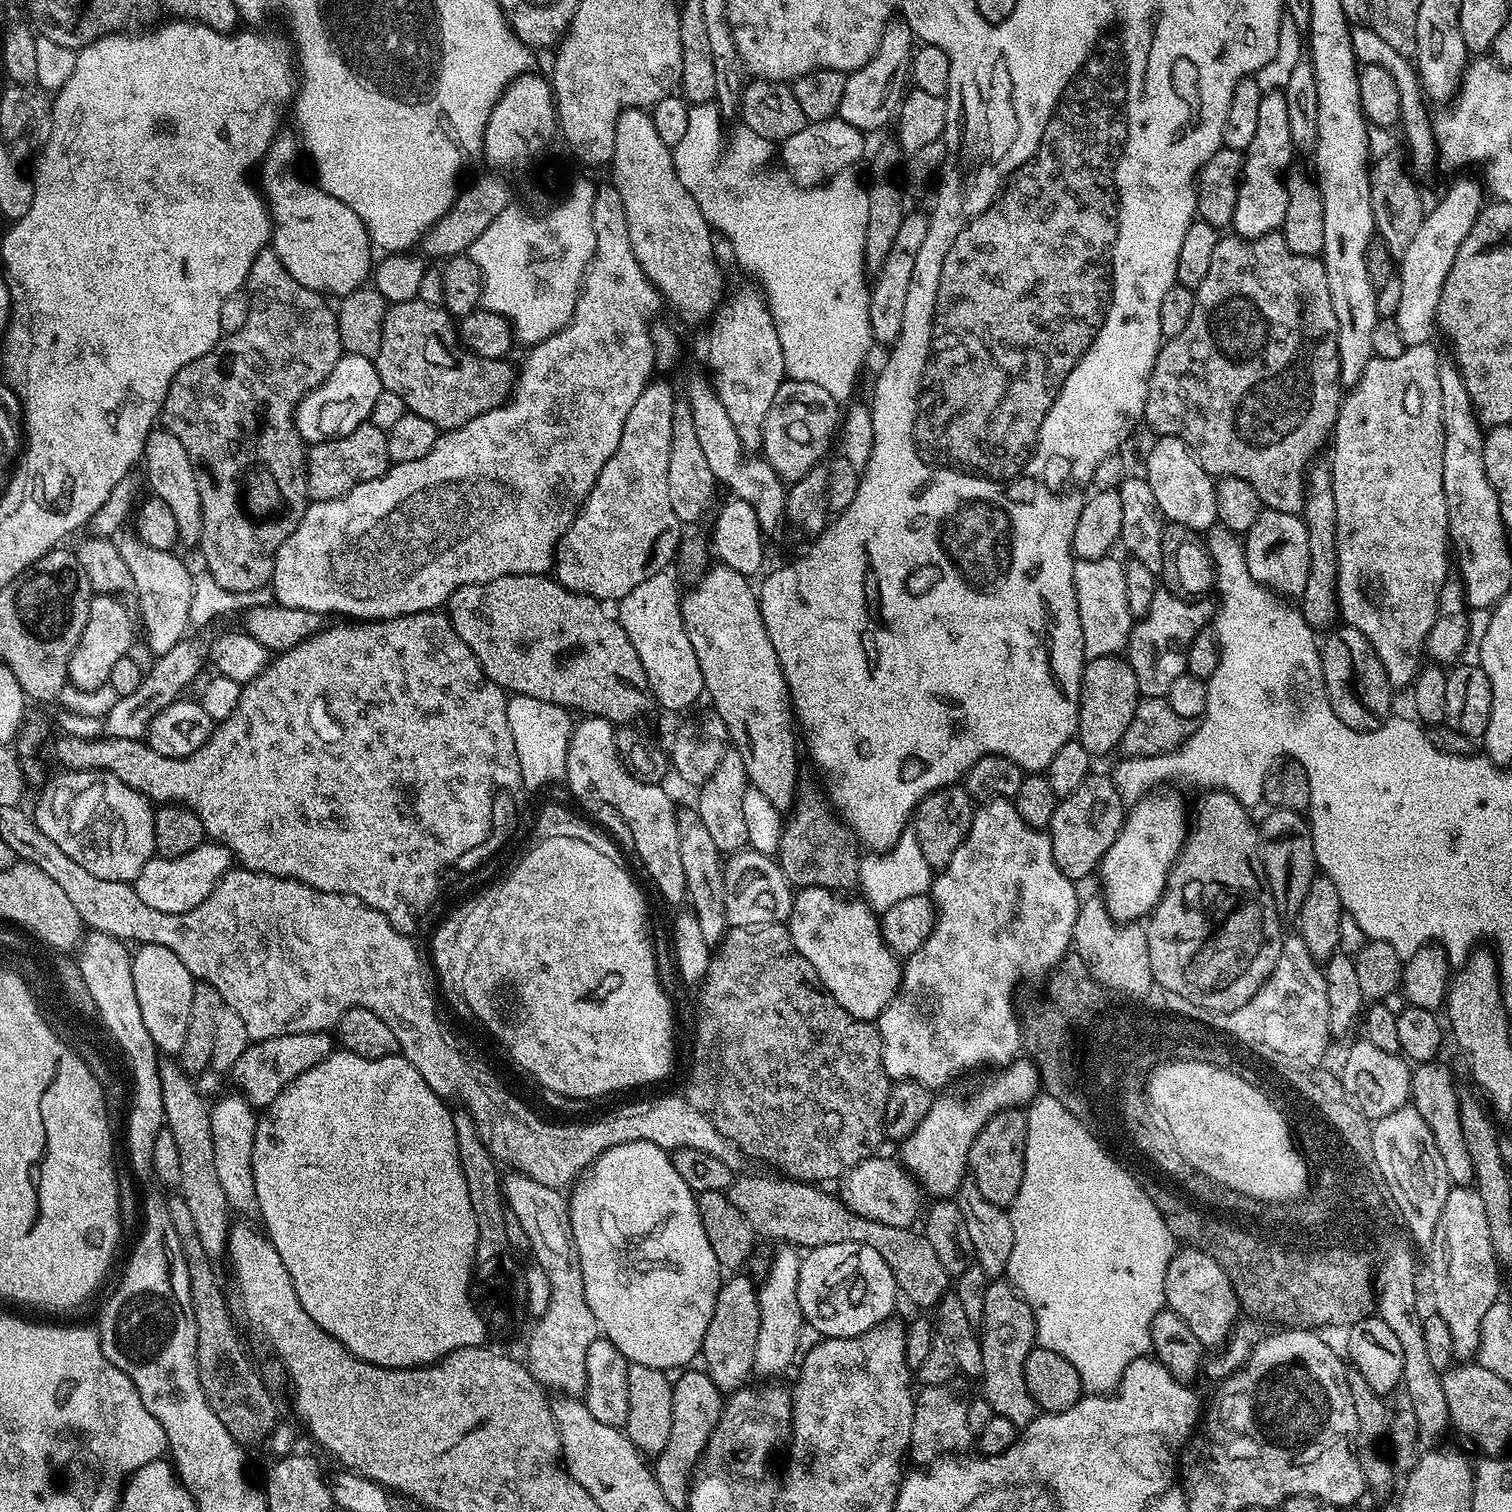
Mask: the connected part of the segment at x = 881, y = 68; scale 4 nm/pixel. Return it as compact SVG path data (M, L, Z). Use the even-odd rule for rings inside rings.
M902 18L889 20L874 58L870 58L870 62L866 62L866 66L858 71L847 73L848 81L846 90L842 90L839 119L850 122L850 126L865 134L871 134L883 124L891 125L905 91L904 83L908 84L910 80L913 53L914 37L908 23Z

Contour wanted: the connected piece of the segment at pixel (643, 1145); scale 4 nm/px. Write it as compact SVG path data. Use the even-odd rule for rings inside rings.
M626 1142L618 1146L610 1146L592 1163L591 1169L577 1179L571 1185L570 1195L567 1197L568 1213L570 1214L570 1226L574 1234L576 1249L580 1255L582 1266L582 1286L586 1286L586 1303L590 1305L590 1311L594 1313L596 1327L629 1362L642 1366L654 1366L665 1370L683 1369L693 1363L692 1359L700 1356L700 1347L706 1338L706 1326L710 1326L710 1314L714 1314L714 1302L722 1283L722 1269L718 1258L714 1258L714 1250L706 1239L706 1230L702 1230L702 1218L698 1214L696 1205L697 1193L682 1182L678 1170L674 1170L672 1157L665 1149L654 1146L654 1142Z

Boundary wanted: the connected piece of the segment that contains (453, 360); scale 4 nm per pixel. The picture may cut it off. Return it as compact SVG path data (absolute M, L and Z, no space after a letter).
M418 298L398 302L387 309L381 326L381 349L374 363L380 375L381 389L398 394L407 411L429 419L441 430L461 428L470 422L470 418L478 418L478 414L502 406L512 395L512 385L518 375L517 369L511 368L507 359L482 358L468 351L458 339L453 317L443 307L427 304Z

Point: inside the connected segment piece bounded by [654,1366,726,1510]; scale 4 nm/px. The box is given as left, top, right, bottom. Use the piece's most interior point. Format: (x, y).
(698, 1404)

